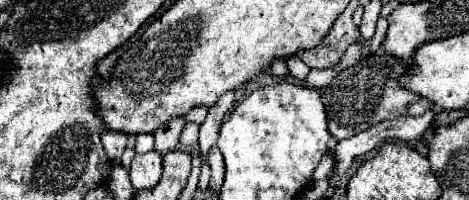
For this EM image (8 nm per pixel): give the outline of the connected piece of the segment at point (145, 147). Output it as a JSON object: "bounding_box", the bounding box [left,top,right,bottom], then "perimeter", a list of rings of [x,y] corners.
{"bounding_box":[136,133,154,153],"perimeter":[[[140,133],[136,135],[136,151],[148,153],[154,149],[154,135],[152,133]]]}

